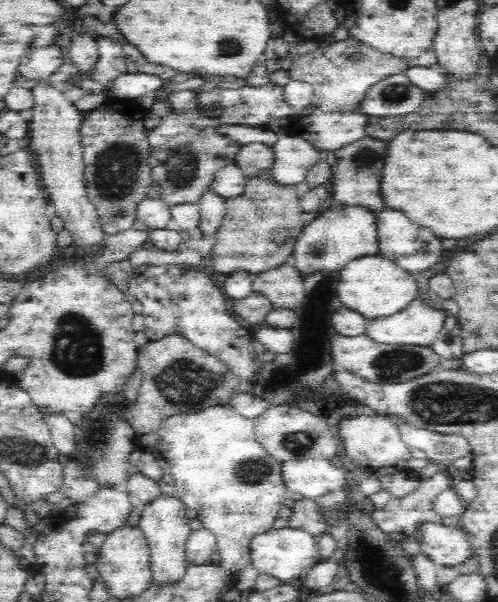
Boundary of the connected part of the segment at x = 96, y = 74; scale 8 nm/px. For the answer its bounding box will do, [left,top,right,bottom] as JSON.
[92,37,126,88]

